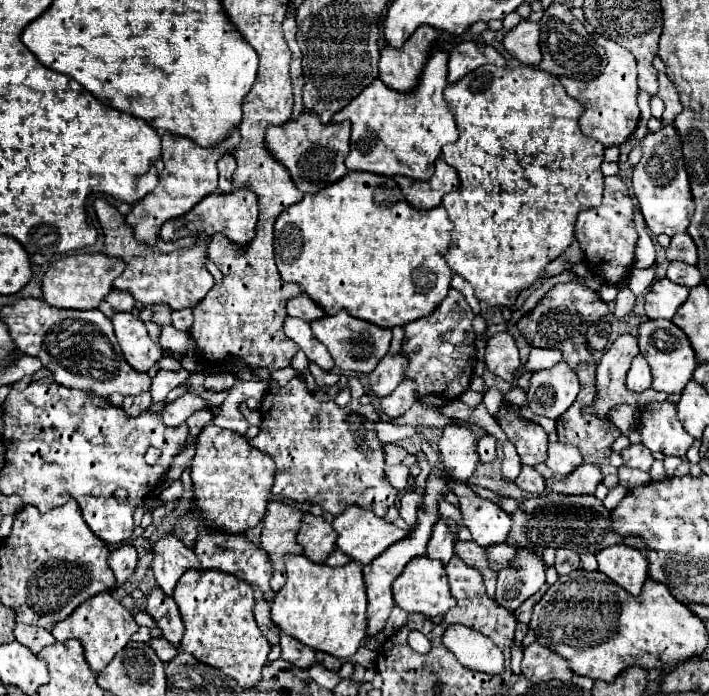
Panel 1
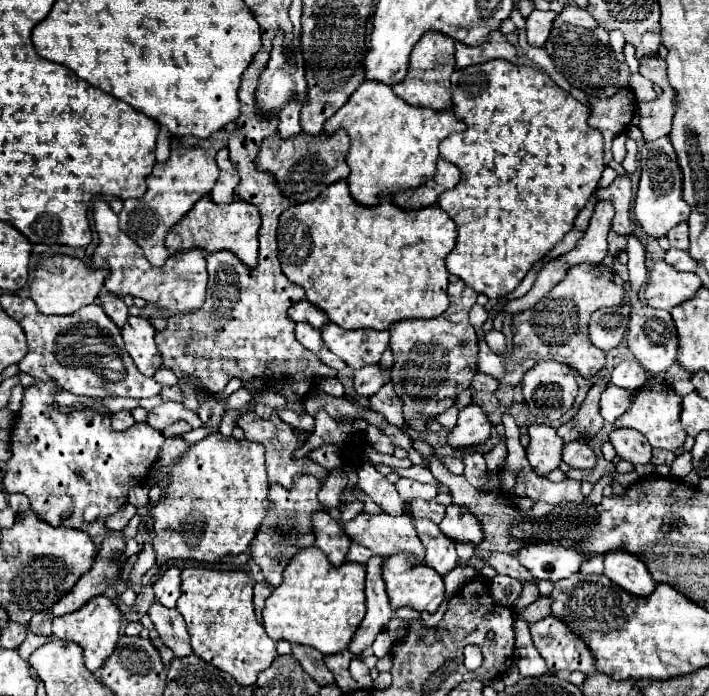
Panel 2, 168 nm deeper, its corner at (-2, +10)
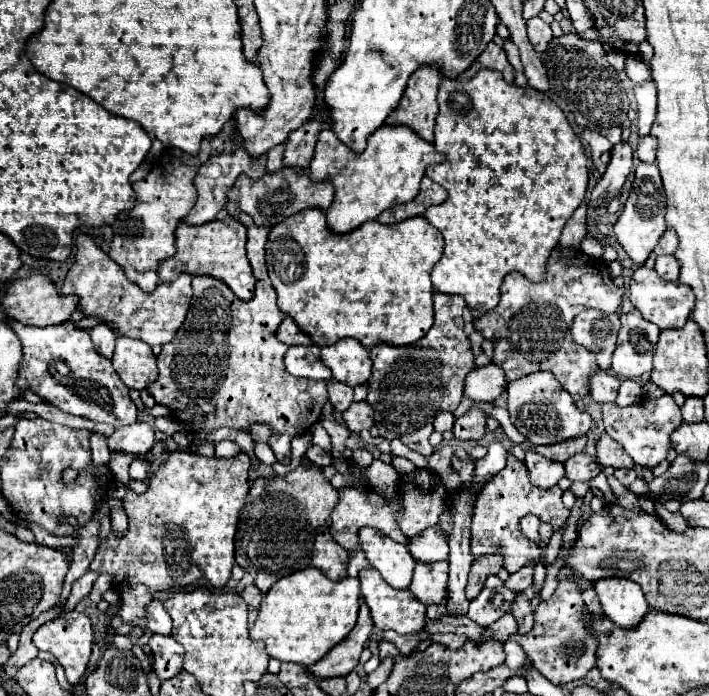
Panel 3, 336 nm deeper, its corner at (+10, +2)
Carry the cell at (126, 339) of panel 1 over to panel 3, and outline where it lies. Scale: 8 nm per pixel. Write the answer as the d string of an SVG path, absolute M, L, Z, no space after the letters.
M126 336L116 338L112 364L122 382L134 390L144 390L158 378L156 356L142 340L128 340Z

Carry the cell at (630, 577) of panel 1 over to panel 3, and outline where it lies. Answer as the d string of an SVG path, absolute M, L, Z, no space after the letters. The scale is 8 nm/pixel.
M624 578L598 580L594 586L604 614L624 630L634 630L650 612L638 584Z

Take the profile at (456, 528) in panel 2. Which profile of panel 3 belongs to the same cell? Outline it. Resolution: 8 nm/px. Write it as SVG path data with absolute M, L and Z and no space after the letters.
M428 528L418 536L410 538L408 550L416 562L428 564L448 558L448 538L438 528Z

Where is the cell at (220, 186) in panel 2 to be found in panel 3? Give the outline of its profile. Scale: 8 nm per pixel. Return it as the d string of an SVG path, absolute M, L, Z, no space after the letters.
M236 150L232 154L212 156L204 162L194 178L196 186L196 204L184 222L200 226L212 222L224 212L224 192L234 184L236 176L246 174L250 178L250 158L244 150Z

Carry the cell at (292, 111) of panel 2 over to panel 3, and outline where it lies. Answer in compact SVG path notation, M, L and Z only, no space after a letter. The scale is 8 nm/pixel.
M280 144L268 152L268 162L266 162L268 172L278 172L282 168L282 154L284 154L284 144Z

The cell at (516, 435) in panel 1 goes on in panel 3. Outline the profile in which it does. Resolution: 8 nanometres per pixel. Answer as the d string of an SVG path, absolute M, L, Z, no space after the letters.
M526 450L524 464L530 472L532 484L540 486L542 490L556 486L560 482L560 478L564 478L564 466L562 464L552 464L550 460L544 460L540 454L536 454L532 450Z

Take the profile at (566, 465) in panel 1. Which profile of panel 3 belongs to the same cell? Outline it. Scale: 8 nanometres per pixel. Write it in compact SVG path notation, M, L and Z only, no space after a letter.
M586 452L572 456L564 466L566 466L566 478L570 478L572 482L588 482L602 472L602 466Z

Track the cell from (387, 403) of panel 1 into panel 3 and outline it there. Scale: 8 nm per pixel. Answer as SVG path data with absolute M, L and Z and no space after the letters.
M354 402L344 414L342 420L346 424L346 428L350 432L360 432L364 428L372 428L374 420L372 420L372 408L368 408L368 402Z

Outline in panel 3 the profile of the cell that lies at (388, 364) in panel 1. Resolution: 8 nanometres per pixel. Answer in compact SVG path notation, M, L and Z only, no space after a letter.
M328 380L328 402L334 410L344 412L352 404L352 388L346 384L340 384L336 380Z

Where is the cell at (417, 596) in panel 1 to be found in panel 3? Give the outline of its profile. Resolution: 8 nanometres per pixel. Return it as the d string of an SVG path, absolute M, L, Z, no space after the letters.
M364 568L364 572L360 572L358 578L360 578L366 606L370 608L372 622L376 628L394 630L398 634L414 634L424 628L426 608L424 608L424 604L418 604L418 600L412 596L410 590L396 590L396 588L388 586L376 568Z

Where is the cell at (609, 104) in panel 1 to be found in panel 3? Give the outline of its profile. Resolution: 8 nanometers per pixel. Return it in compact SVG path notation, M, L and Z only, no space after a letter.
M585 128L581 132L581 138L586 140L586 144L590 146L590 154L592 154L592 160L594 160L594 164L596 164L596 168L598 168L598 172L602 174L604 170L606 170L606 166L600 162L600 156L602 154L606 154L606 152L610 152L612 150L612 144L608 142L608 138L606 136L602 136L599 131Z

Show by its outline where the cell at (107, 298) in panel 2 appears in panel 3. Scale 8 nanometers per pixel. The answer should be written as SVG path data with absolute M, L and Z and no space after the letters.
M98 324L90 330L90 336L92 336L92 342L94 342L94 348L98 354L102 354L104 358L112 358L114 354L114 344L116 344L116 334L104 326L104 324Z

